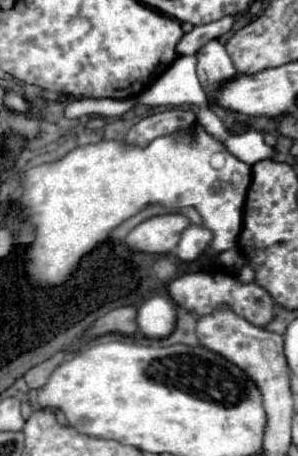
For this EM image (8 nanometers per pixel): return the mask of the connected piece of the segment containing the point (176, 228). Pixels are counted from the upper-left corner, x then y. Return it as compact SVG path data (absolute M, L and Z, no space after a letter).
M164 214L154 216L132 228L124 240L130 250L150 252L150 254L168 254L176 248L180 232L188 226L188 218L182 214Z

